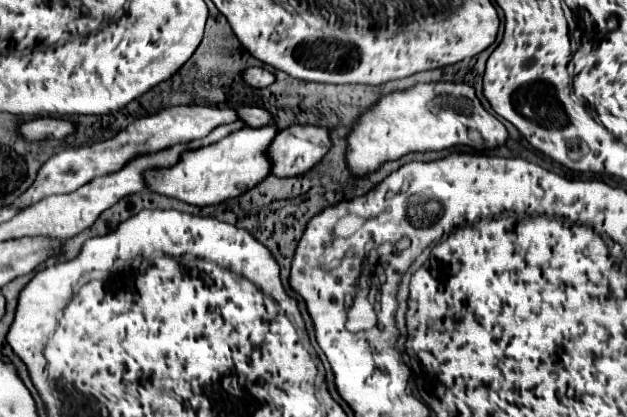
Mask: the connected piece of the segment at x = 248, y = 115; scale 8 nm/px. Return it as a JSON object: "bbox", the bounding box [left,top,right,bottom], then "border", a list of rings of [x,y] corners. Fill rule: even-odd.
{"bbox":[236,106,272,128],"border":[[[242,106],[236,110],[240,120],[244,120],[248,126],[254,126],[254,128],[260,128],[260,126],[266,126],[272,122],[272,114],[260,106]]]}

